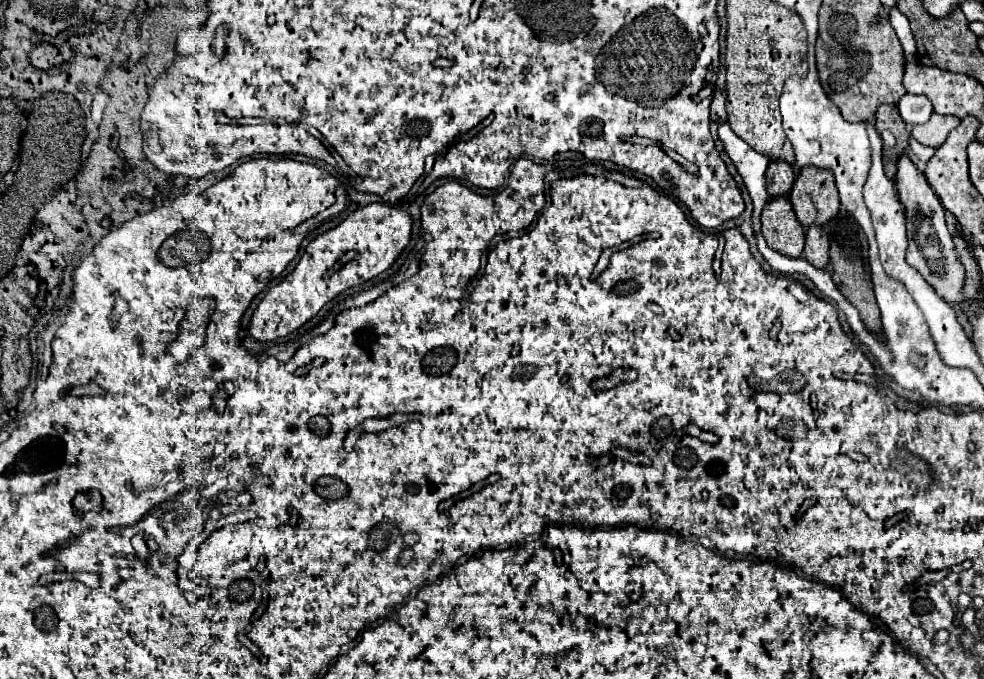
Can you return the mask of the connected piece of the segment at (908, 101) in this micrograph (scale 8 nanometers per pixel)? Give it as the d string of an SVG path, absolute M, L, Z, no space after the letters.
M906 93L898 101L898 111L900 111L900 117L908 125L922 124L926 123L932 115L932 103L924 95L910 95L910 93Z

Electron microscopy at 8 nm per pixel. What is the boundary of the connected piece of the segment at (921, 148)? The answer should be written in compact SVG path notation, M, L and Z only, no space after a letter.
M910 137L910 149L912 149L912 153L922 161L922 163L928 163L930 161L930 157L934 155L934 147L926 147L926 145L920 145L914 137Z

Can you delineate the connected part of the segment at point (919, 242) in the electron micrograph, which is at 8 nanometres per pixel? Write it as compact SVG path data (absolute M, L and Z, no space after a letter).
M908 155L900 157L898 161L896 189L906 209L906 221L908 221L908 253L906 253L908 265L912 265L936 289L936 295L940 299L944 299L948 305L960 311L960 285L964 283L964 265L956 261L954 239L946 227L940 199L934 195L934 191L926 183L926 177L916 169L916 165L910 161Z

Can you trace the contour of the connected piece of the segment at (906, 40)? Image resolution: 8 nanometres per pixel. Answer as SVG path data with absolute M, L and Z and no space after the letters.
M897 8L889 10L889 21L892 27L896 29L896 35L904 47L906 61L916 61L916 41L912 31L910 31L910 22L905 15L902 15Z

